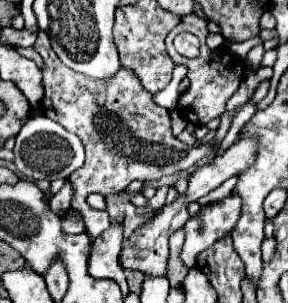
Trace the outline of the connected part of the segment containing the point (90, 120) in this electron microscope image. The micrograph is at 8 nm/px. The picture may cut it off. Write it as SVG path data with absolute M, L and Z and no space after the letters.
M39 32L33 48L43 58L43 114L59 122L65 130L77 134L85 146L87 158L83 168L69 176L75 190L71 206L83 214L83 220L89 218L89 204L85 204L87 194L113 194L127 188L133 180L147 182L163 176L173 176L177 172L189 170L199 160L213 154L213 150L207 146L201 146L201 152L195 152L195 148L199 146L185 146L171 134L169 110L153 104L151 94L141 86L131 70L121 68L115 78L101 82L77 74L61 64L45 32Z

